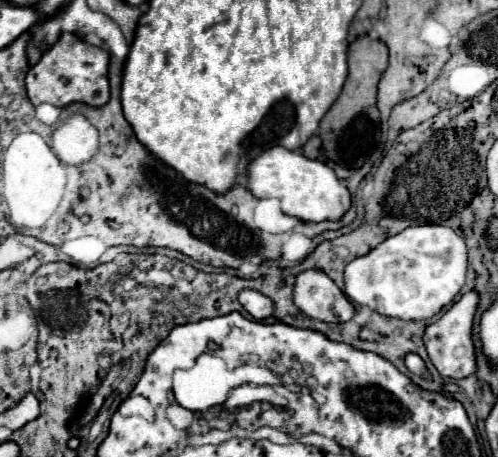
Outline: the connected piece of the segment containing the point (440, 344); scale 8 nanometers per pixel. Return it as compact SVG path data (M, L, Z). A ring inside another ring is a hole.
M468 291L462 295L460 301L456 301L436 323L426 327L424 333L424 345L428 349L430 361L434 367L440 371L442 377L452 377L452 379L462 379L466 375L466 363L476 363L476 351L474 351L474 341L472 341L472 325L474 325L474 313L478 309L480 295L478 291Z

